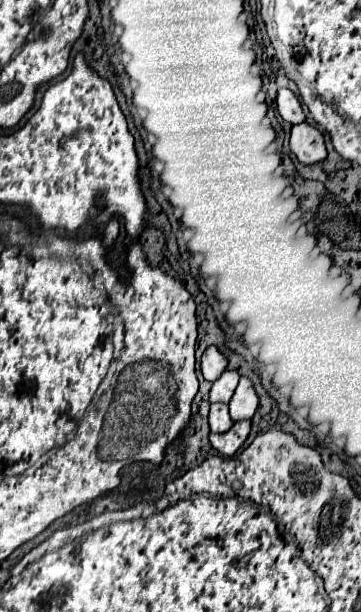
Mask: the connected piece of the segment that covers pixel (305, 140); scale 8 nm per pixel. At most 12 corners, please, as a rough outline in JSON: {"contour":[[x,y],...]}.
{"contour":[[293,125],[291,151],[305,165],[327,157],[321,131]]}

